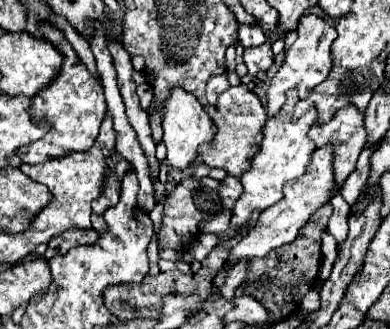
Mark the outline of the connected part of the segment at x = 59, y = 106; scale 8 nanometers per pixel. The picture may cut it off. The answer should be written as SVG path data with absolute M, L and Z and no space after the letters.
M38 22L38 28L42 30L44 38L48 40L52 38L54 46L60 52L64 52L66 60L64 60L64 70L60 70L56 82L52 82L50 86L40 90L38 96L32 98L32 110L36 110L36 114L48 114L48 118L52 118L52 130L44 138L40 138L40 142L32 142L32 146L22 146L16 152L18 158L28 164L40 164L46 162L48 158L58 158L70 152L88 150L94 144L100 124L106 116L106 98L100 76L88 72L86 64L80 60L80 56L74 52L66 36L56 26L52 26L50 22Z

